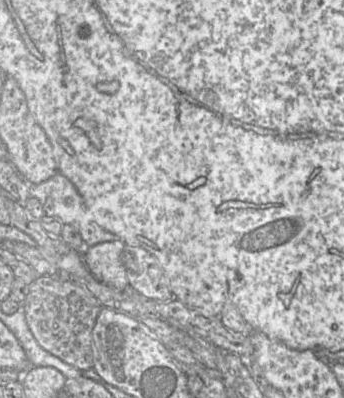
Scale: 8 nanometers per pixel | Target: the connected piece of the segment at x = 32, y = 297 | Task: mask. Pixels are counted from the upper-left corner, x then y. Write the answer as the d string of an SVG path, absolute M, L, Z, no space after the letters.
M40 275L29 285L23 305L28 327L43 349L80 370L93 367L92 331L102 305L88 290L71 282Z

